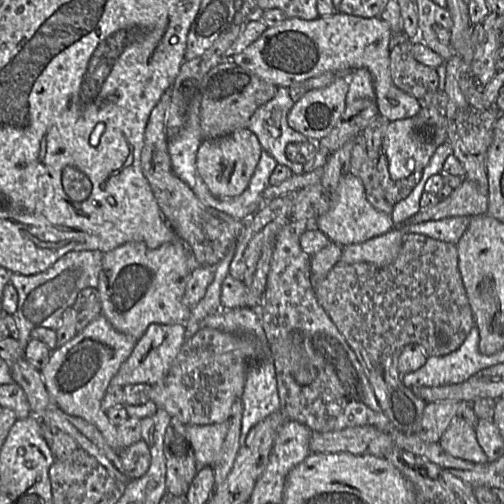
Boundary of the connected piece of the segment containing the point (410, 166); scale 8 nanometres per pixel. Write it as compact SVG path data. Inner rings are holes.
M413 117L390 122L383 138L382 153L388 160L391 179L400 180L415 171L422 171L428 165L436 148L437 146L431 140L416 129Z

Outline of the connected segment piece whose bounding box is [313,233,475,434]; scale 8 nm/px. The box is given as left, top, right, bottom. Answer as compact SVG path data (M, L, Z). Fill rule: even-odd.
M407 233L397 257L386 265L339 261L322 280L314 280L319 304L330 316L355 352L384 414L391 424L406 434L420 428L427 403L406 387L398 370L398 358L408 344L418 344L428 357L444 356L457 350L475 326L472 310L458 266L457 245L423 234Z

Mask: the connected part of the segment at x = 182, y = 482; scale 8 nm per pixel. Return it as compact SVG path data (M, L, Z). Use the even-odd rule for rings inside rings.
M165 446L167 494L185 496L201 465L190 447L185 454L175 454L170 449Z

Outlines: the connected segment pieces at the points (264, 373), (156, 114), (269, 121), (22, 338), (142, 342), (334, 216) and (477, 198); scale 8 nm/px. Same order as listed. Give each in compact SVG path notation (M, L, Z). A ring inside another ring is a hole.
M271 359L248 371L241 399L243 411L240 443L242 445L252 427L281 409L276 372Z
M168 88L151 111L145 129L141 168L163 216L177 237L186 244L189 251L194 255L196 264L214 267L236 245L236 241L243 233L246 224L245 221L240 221L225 212L203 205L190 187L173 172L165 131L170 99L171 88Z
M278 87L276 95L254 112L246 128L257 136L263 151L274 157L277 164L289 167L293 174L301 174L303 164L292 162L285 155L287 144L309 141L288 125L287 116L294 104L289 88Z
M99 250L70 251L60 257L51 267L35 275L11 273L9 282L18 293L17 311L14 314L19 329L18 341L24 350L34 328L57 330L63 313L72 307L78 294L85 288L97 288L102 269L103 252Z
M152 323L143 336L136 341L130 356L123 362L117 373L110 380L109 386L126 386L135 383L154 385L168 374L173 361L185 342L184 324Z
M351 172L345 175L335 191L330 195L329 207L316 219L316 223L317 228L321 230L332 243L341 247L364 242L388 232L395 226L389 214L375 209L367 200L363 182Z
M464 178L462 184L446 199L434 206L420 208L404 225L446 217L481 215L487 212L488 201L488 194L482 194L476 182Z

